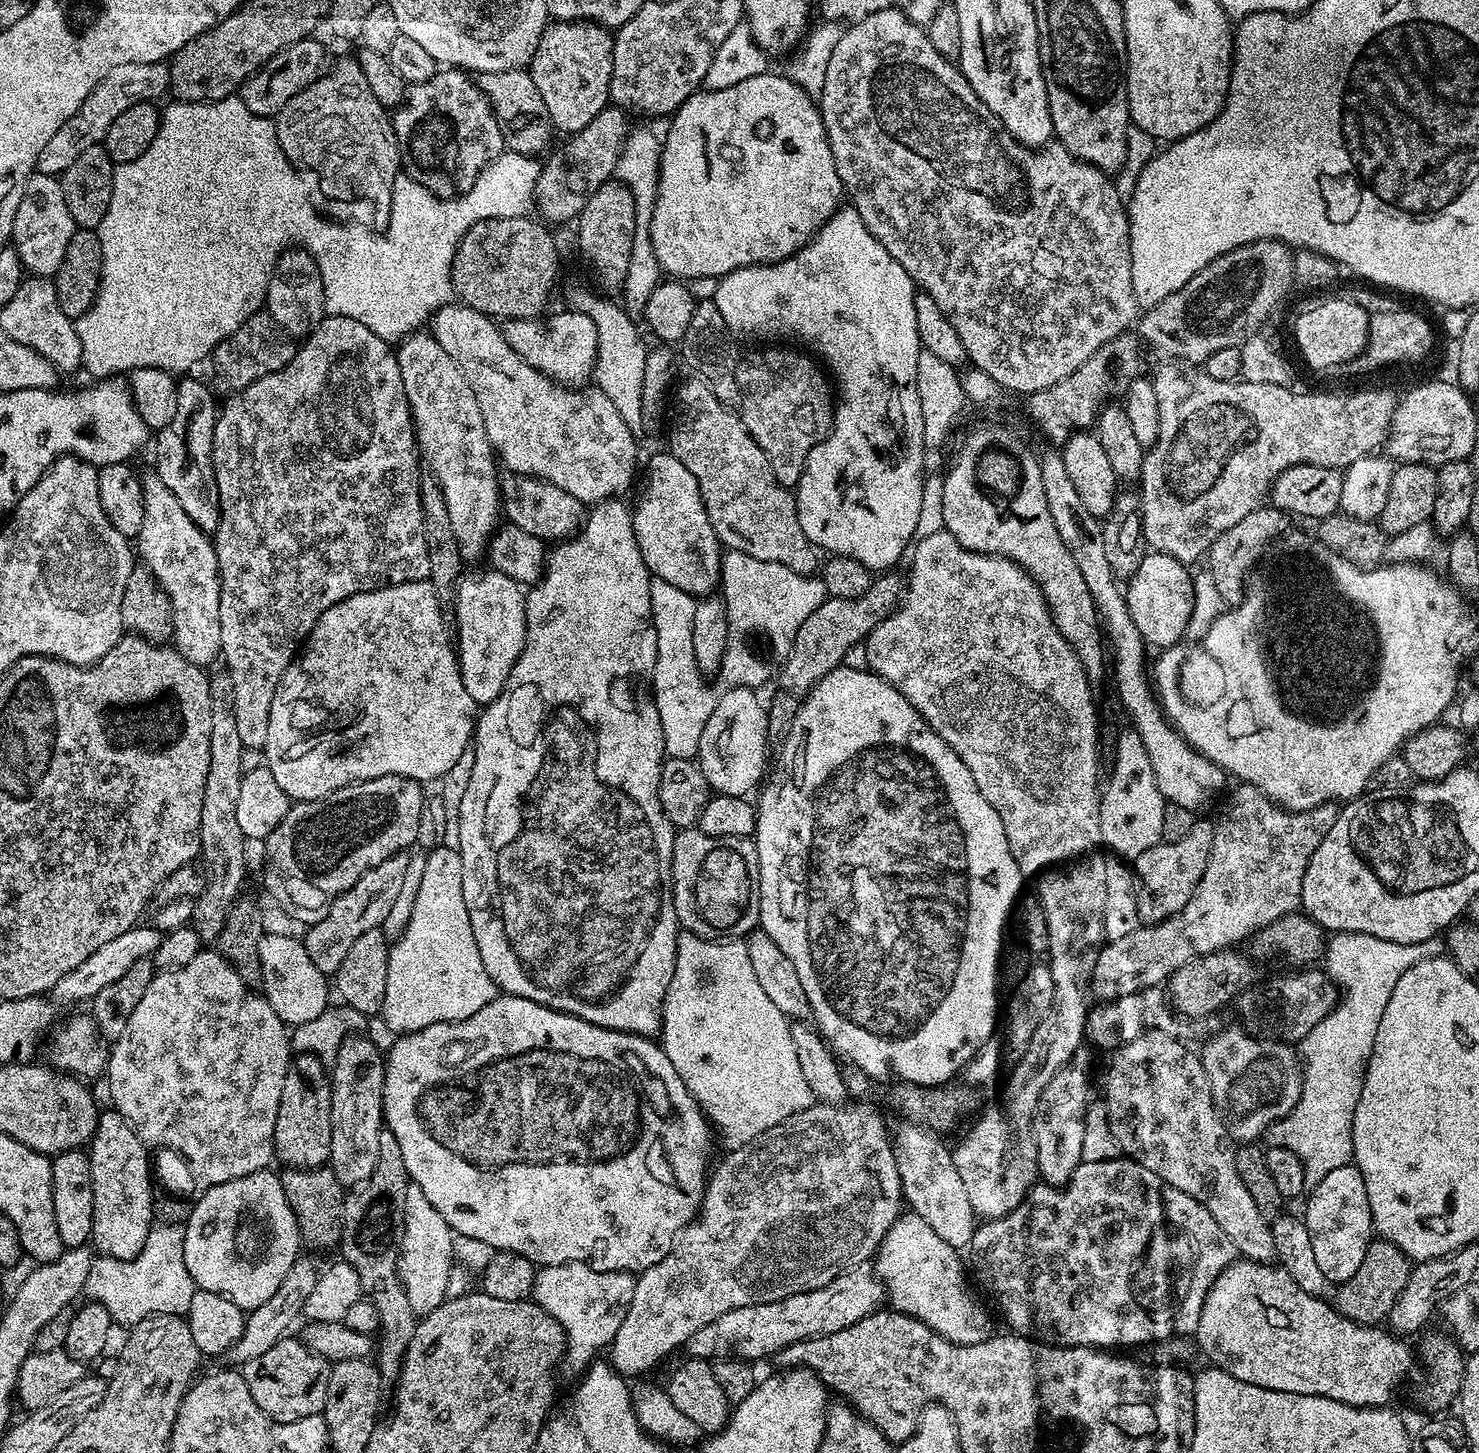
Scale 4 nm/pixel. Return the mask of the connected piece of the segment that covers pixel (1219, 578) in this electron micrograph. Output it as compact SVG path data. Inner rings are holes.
M1261 506L1246 514L1242 522L1230 526L1230 530L1218 534L1218 538L1212 543L1214 556L1206 556L1206 569L1213 575L1225 605L1236 606L1243 599L1246 581L1252 570L1257 567L1258 561L1265 555L1264 547L1270 542L1272 544L1288 523L1290 520L1285 513L1271 506Z

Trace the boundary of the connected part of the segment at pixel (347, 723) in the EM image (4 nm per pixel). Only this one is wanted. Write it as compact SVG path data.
M407 580L401 584L387 583L384 587L375 588L369 592L350 594L350 598L346 598L342 602L330 606L330 610L326 610L326 614L322 614L322 618L318 618L318 622L312 627L312 633L308 635L308 638L304 641L296 659L293 660L291 666L284 671L282 678L278 682L278 686L274 690L274 702L270 702L270 727L266 729L266 742L262 749L263 763L270 770L270 774L274 774L278 786L282 786L282 790L286 790L286 794L289 798L296 802L302 800L317 800L323 796L329 796L334 790L344 788L347 784L359 784L362 780L373 780L379 776L404 776L411 778L411 780L417 780L421 784L426 784L428 780L442 777L455 766L456 762L463 756L468 746L470 736L474 730L478 705L474 702L472 697L470 697L470 694L467 693L466 686L462 683L459 659L452 643L449 627L448 630L446 628L443 615L445 616L444 609L438 602L437 592L434 590L432 583L428 580Z

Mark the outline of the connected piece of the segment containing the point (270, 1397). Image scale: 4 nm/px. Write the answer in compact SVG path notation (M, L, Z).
M292 1339L279 1340L266 1350L266 1354L250 1358L250 1362L242 1365L250 1398L278 1422L298 1422L302 1418L321 1415L326 1406L326 1386L330 1383L332 1364L312 1352L302 1339Z

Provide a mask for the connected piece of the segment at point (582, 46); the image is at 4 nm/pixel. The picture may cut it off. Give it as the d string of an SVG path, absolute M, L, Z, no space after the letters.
M561 20L544 29L538 50L534 50L530 73L553 125L564 134L582 130L602 109L609 107L613 39L609 29L587 20Z

